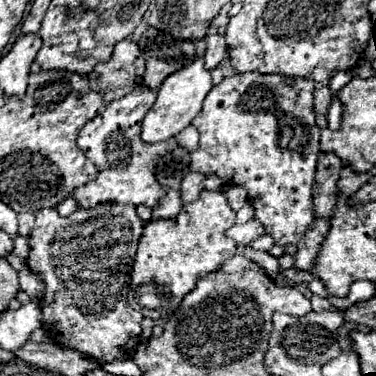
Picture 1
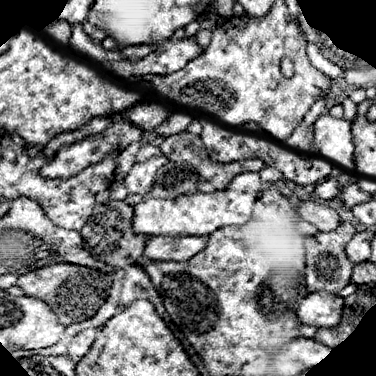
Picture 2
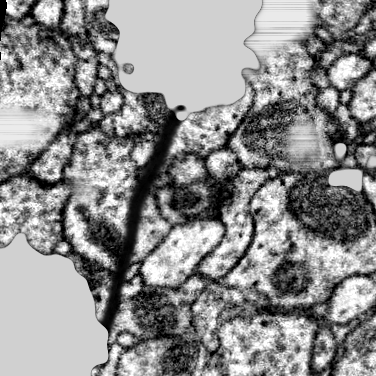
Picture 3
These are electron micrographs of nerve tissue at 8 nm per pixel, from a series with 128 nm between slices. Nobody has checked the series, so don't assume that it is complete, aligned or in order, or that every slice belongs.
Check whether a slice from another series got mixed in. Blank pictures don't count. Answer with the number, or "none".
none

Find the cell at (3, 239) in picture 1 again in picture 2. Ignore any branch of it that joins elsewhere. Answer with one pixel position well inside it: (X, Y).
(322, 311)

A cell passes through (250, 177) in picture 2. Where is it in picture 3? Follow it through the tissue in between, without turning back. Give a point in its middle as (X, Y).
(169, 266)

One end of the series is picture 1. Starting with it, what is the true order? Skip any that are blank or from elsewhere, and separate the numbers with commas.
1, 3, 2

